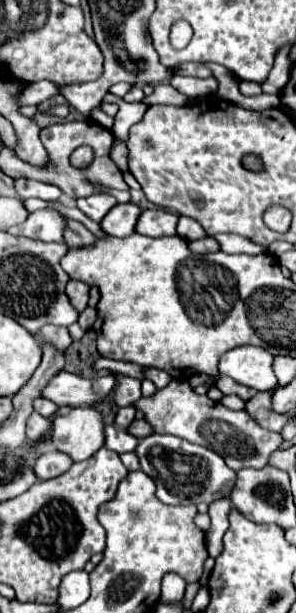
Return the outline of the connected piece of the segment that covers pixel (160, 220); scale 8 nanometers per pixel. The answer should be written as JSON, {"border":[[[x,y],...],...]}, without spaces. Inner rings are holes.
{"border":[[[146,209],[136,223],[136,231],[146,237],[170,237],[176,235],[176,223],[176,213],[164,209]]]}

